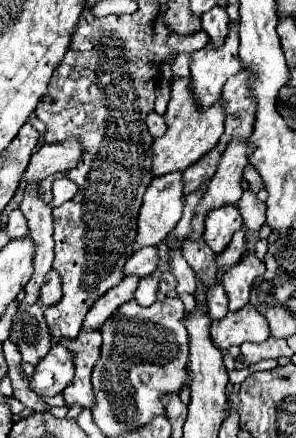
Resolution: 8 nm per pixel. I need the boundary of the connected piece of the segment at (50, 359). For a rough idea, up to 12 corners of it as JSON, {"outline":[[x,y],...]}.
{"outline":[[54,345],[34,367],[30,389],[62,393],[74,377],[72,355]]}

